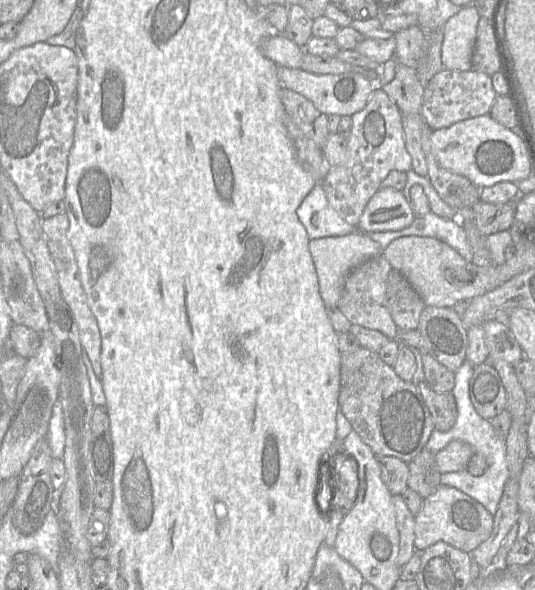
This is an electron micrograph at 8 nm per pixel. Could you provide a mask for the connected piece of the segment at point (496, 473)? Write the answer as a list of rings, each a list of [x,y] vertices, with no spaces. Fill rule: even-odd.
[[[465,360],[461,367],[455,372],[455,384],[452,394],[457,405],[457,419],[454,426],[446,432],[433,430],[428,442],[423,449],[432,453],[441,451],[450,441],[461,440],[468,443],[474,449],[475,454],[482,455],[487,462],[487,470],[481,476],[473,476],[467,470],[457,472],[446,472],[441,475],[440,484],[454,487],[467,494],[494,516],[501,500],[504,486],[509,478],[509,466],[506,458],[506,442],[498,436],[492,424],[481,417],[475,410],[469,394],[469,382],[473,373],[473,366]]]

